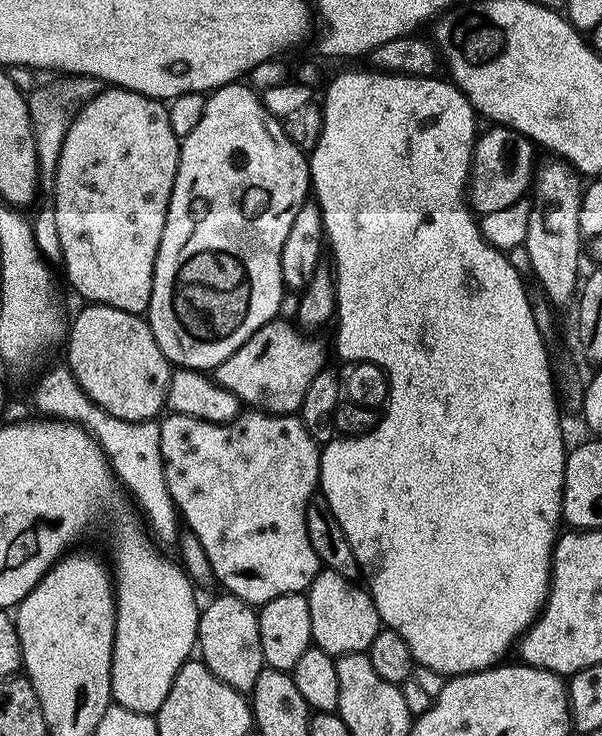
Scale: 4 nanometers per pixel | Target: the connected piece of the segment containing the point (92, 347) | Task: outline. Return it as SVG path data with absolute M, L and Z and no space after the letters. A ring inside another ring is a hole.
M88 302L83 306L85 308L73 318L72 324L70 320L70 327L66 332L66 337L68 336L66 366L71 370L78 386L99 408L114 414L114 418L130 422L156 420L165 411L168 403L168 387L174 368L162 354L147 319L135 312L118 310L105 304Z

